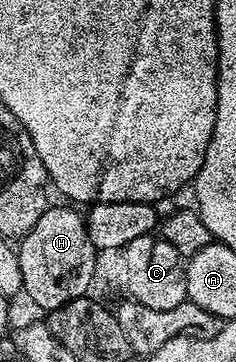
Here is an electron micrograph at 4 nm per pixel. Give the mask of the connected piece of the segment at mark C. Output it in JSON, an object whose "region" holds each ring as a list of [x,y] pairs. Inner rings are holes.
{"region":[[[155,233],[138,236],[122,248],[106,248],[96,255],[93,283],[113,286],[124,293],[125,299],[146,304],[146,308],[178,308],[188,301],[186,272],[188,267],[184,255],[166,239]]]}

